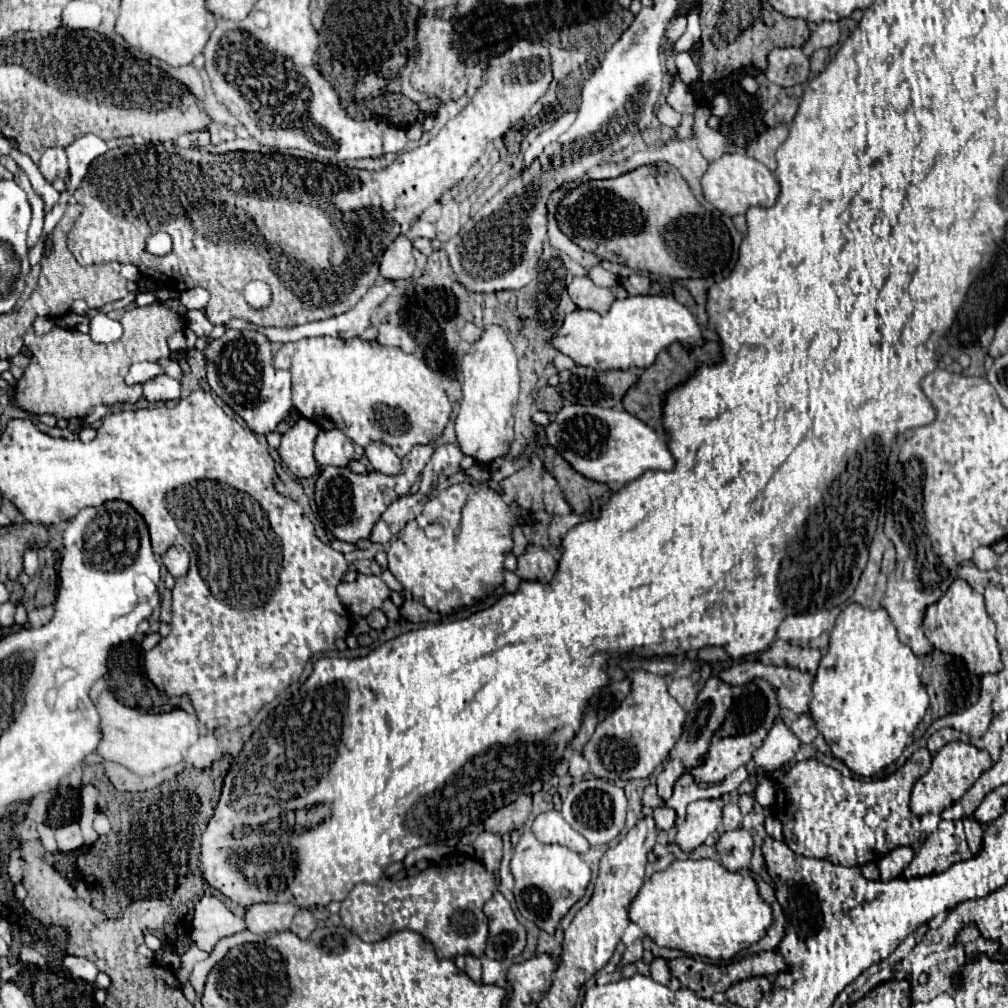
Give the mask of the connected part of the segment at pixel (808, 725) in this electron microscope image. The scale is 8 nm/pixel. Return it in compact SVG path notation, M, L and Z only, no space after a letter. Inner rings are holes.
M800 715L792 725L790 725L792 733L796 733L796 737L800 737L800 743L810 745L814 741L814 737L818 735L818 729L814 727L814 721L810 719L810 715Z

